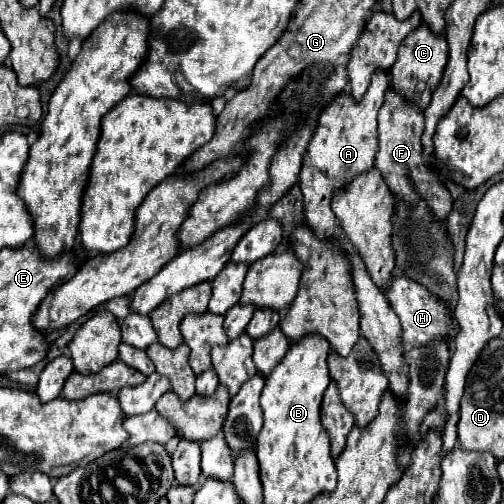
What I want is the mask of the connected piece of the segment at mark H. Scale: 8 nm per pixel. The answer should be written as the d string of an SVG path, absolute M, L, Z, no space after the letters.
M394 275L392 283L388 287L384 287L384 295L386 295L388 303L392 305L394 313L400 317L402 343L406 347L422 347L424 343L428 343L430 339L434 339L438 335L444 335L448 339L454 337L454 325L452 325L450 311L444 307L444 303L440 303L434 295L430 295L430 291L426 287L420 287L416 281Z

